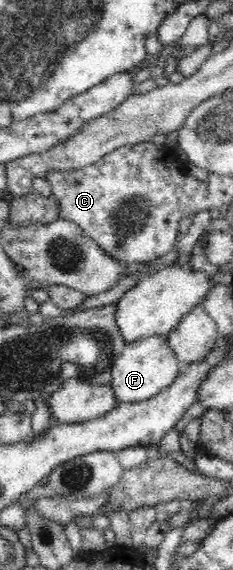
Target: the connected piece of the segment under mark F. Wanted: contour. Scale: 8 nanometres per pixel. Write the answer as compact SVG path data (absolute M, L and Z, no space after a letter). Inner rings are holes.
M167 334L152 335L126 344L121 355L114 360L110 381L117 404L142 402L155 397L165 387L169 387L179 375L179 361L169 345Z

